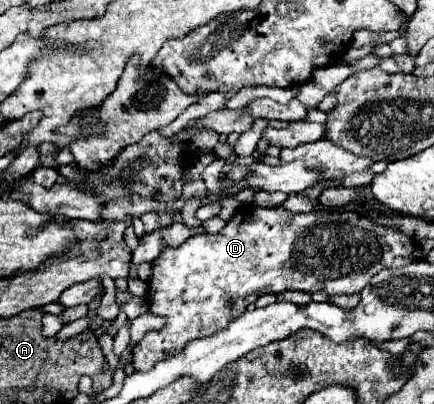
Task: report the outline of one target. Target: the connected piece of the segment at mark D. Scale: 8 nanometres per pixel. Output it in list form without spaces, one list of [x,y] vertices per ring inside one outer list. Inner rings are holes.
[[[242,205],[236,215],[228,221],[228,225],[216,233],[202,233],[202,235],[194,235],[190,239],[186,239],[180,247],[164,247],[160,257],[152,261],[152,279],[150,279],[150,289],[148,289],[148,307],[154,315],[160,315],[166,319],[166,325],[160,331],[150,331],[144,335],[144,339],[134,347],[134,357],[132,357],[132,365],[134,371],[148,371],[152,369],[152,365],[156,365],[156,361],[162,361],[164,357],[172,357],[172,353],[180,353],[180,349],[184,349],[184,345],[188,345],[188,341],[194,341],[196,337],[208,337],[208,333],[218,333],[220,329],[224,329],[224,325],[228,325],[228,321],[234,321],[236,317],[240,317],[240,313],[246,311],[246,307],[250,303],[254,303],[260,295],[264,293],[282,293],[282,291],[306,291],[306,293],[316,293],[316,291],[324,291],[328,295],[352,295],[352,293],[360,293],[364,289],[364,285],[370,283],[372,275],[376,275],[378,271],[386,269],[386,267],[402,267],[406,263],[412,261],[412,253],[416,249],[416,243],[412,237],[402,235],[396,229],[386,229],[376,225],[374,221],[358,215],[356,211],[348,211],[348,209],[334,209],[334,211],[326,211],[326,209],[314,209],[310,213],[292,213],[286,211],[284,207],[256,207],[256,205]]]

